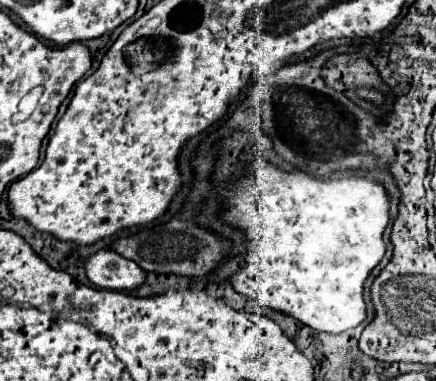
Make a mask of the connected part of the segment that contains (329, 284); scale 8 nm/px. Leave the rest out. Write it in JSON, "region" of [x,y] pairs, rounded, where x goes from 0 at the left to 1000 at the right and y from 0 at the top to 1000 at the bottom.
{"region":[[[587,407],[578,465],[518,501],[518,522],[518,580],[560,601],[569,648],[569,696],[532,727],[532,748],[546,769],[569,774],[601,806],[670,827],[725,869],[784,874],[817,858],[839,832],[839,795],[830,785],[835,738],[885,659],[876,612],[890,591],[894,559],[881,491],[835,465],[734,475],[688,449],[647,454],[606,412]]]}

